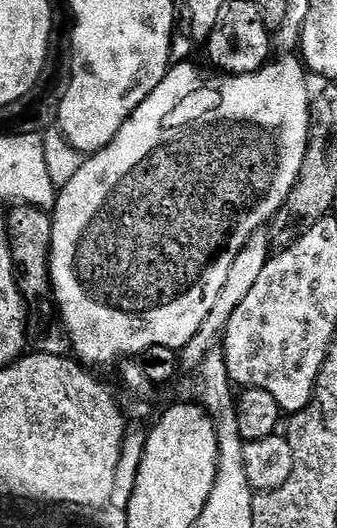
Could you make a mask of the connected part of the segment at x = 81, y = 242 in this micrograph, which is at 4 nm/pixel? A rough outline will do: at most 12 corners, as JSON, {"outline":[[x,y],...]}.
{"outline":[[296,55],[174,63],[58,191],[72,351],[184,350],[288,202]]}

